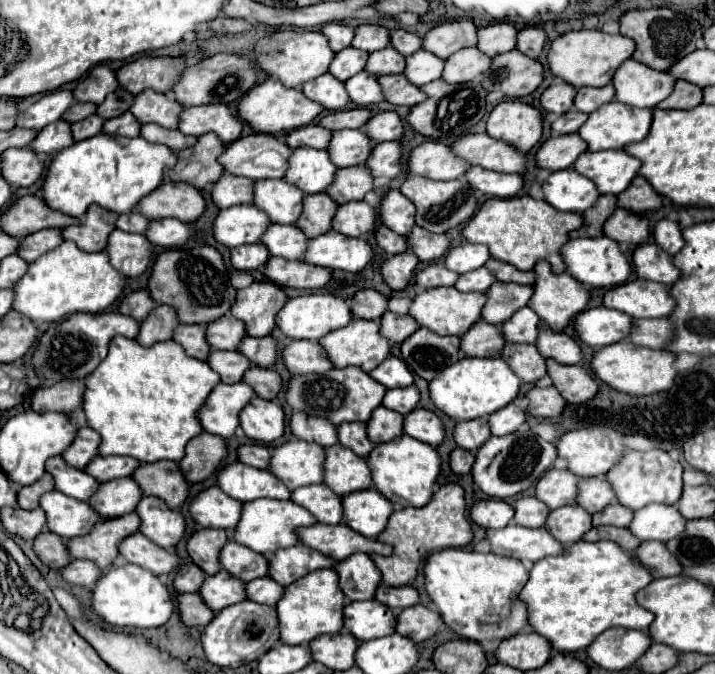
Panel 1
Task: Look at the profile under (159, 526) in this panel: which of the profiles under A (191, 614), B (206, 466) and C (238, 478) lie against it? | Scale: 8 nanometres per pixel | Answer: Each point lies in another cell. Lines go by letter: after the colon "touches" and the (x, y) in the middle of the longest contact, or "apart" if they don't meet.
A: apart
B: apart
C: apart

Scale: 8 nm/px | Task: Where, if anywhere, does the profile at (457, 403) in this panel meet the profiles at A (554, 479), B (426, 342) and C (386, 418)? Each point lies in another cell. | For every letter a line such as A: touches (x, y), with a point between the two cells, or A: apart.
A: apart
B: touches (445, 366)
C: apart

